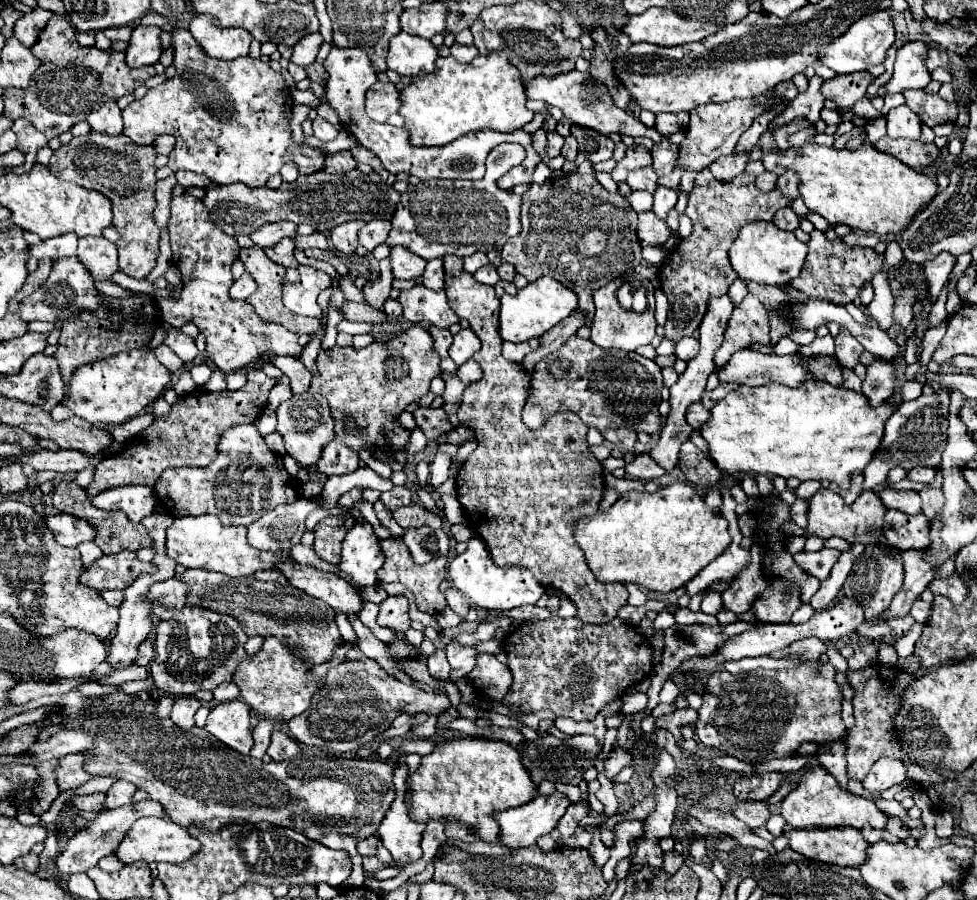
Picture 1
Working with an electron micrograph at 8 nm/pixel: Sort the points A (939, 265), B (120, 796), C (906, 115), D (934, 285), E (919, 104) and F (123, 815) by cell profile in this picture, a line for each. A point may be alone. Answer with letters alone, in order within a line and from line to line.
A D
B
C
E
F

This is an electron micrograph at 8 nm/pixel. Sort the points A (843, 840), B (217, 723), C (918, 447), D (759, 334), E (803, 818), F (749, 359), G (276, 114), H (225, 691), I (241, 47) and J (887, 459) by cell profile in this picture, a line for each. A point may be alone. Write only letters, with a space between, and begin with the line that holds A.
A
B
C J
D
E
F
G
H
I

